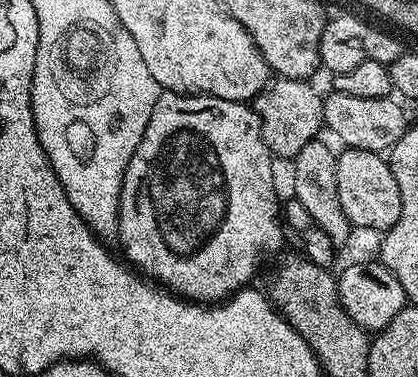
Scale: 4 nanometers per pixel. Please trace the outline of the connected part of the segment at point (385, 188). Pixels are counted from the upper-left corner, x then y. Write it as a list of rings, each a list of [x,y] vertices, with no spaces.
[[[344,149],[336,157],[337,164],[337,197],[341,200],[341,209],[349,216],[352,227],[364,226],[367,230],[385,232],[401,216],[401,188],[397,188],[397,180],[391,171],[391,163],[382,153],[374,154],[368,150]]]

